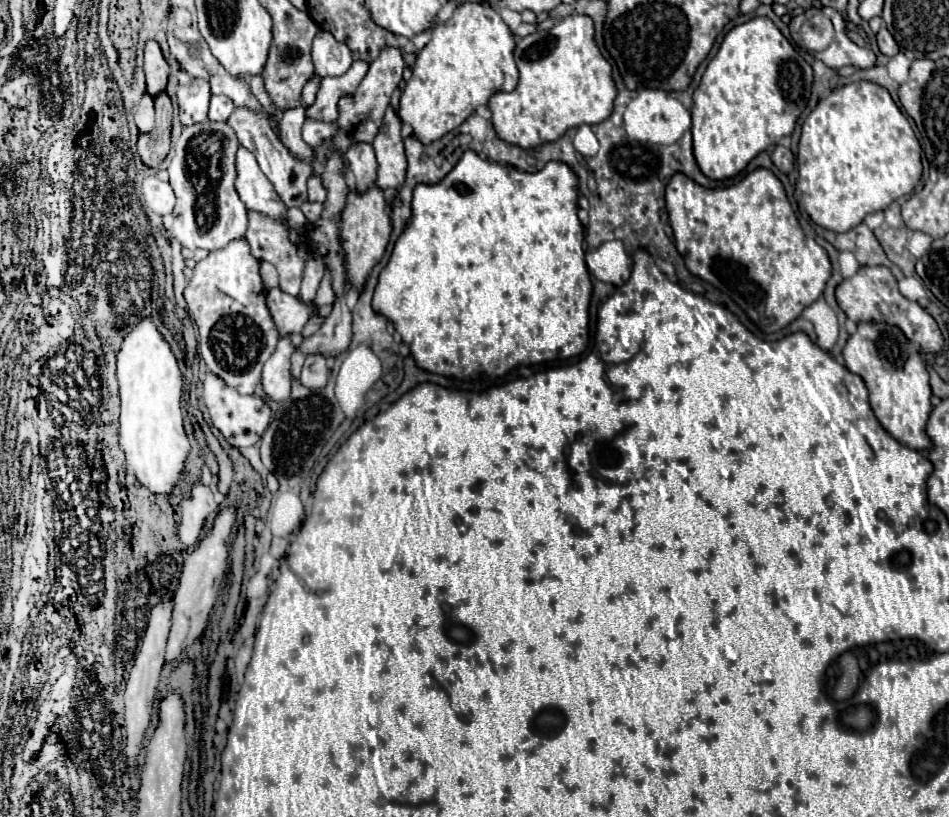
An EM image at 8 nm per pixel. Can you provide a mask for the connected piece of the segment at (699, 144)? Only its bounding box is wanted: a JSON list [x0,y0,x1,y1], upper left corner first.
[693,17,813,181]

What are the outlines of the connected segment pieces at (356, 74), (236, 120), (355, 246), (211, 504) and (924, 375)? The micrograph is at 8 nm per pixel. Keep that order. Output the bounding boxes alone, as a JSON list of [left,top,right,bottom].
[[305,61,369,121],[227,109,311,209],[341,185,391,291],[179,483,219,547],[843,323,933,451]]

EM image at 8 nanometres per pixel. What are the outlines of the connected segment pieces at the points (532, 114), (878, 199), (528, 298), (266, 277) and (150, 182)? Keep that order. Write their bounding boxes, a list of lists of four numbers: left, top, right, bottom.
[[487,15,617,151],[795,81,921,233],[373,151,591,379],[260,261,278,290],[141,177,175,215]]

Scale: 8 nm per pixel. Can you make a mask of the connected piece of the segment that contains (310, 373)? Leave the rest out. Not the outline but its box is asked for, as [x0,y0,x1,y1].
[301,353,329,387]

